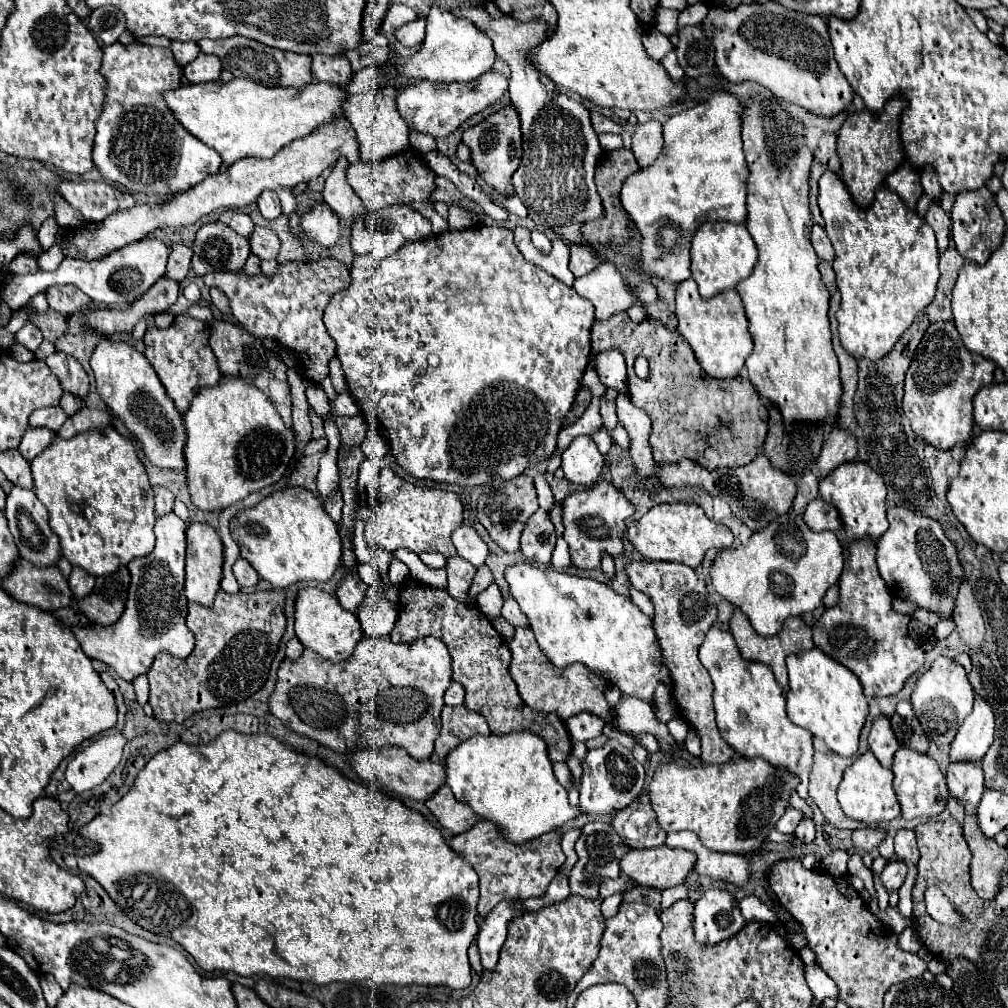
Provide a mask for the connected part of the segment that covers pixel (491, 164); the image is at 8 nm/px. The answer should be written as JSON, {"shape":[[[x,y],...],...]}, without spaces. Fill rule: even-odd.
{"shape":[[[509,104],[507,108],[491,114],[477,126],[471,126],[463,132],[463,142],[471,150],[471,162],[477,168],[479,176],[499,194],[505,198],[513,196],[513,182],[511,176],[519,168],[521,154],[523,154],[523,140],[521,140],[521,126],[519,126],[519,114]]]}

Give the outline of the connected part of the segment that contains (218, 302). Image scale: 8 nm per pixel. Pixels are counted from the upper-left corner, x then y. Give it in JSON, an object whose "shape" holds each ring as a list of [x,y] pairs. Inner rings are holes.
{"shape":[[[213,288],[211,290],[211,298],[213,298],[213,304],[215,304],[215,308],[223,314],[223,316],[231,316],[231,310],[229,310],[229,300],[227,300],[227,296],[219,290],[219,288]]]}

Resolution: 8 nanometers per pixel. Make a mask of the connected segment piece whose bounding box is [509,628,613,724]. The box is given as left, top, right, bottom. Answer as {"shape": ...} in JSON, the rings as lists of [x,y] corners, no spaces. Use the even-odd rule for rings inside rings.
{"shape":[[[517,628],[515,636],[509,640],[509,650],[513,656],[509,674],[517,684],[519,696],[529,708],[537,712],[557,714],[561,720],[567,720],[579,712],[591,712],[603,718],[607,724],[611,724],[611,718],[613,718],[609,716],[611,706],[605,698],[605,690],[609,682],[603,682],[603,678],[595,678],[595,674],[591,674],[587,666],[579,666],[579,662],[563,670],[557,670],[555,666],[551,666],[551,662],[547,662],[547,656],[539,650],[531,628]]]}

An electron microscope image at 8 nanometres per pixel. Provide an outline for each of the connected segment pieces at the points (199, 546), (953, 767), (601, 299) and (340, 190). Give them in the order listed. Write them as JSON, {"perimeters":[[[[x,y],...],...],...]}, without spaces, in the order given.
{"perimeters":[[[[191,522],[187,526],[187,560],[185,560],[185,596],[189,602],[211,606],[223,578],[223,542],[215,528],[207,522]]],[[[949,762],[945,776],[949,792],[961,800],[965,810],[975,814],[985,792],[981,762]]],[[[601,264],[587,276],[575,278],[573,288],[579,296],[587,298],[595,306],[595,318],[607,320],[615,312],[629,310],[635,304],[653,304],[657,300],[655,286],[647,280],[637,282],[635,292],[627,288],[627,280],[621,276],[615,264]]],[[[340,157],[334,165],[333,172],[327,178],[327,188],[323,190],[323,198],[325,202],[345,220],[355,220],[359,214],[365,212],[363,202],[357,198],[357,194],[353,192],[353,188],[349,186],[347,178],[345,178],[345,170],[347,169],[347,159]]]]}

